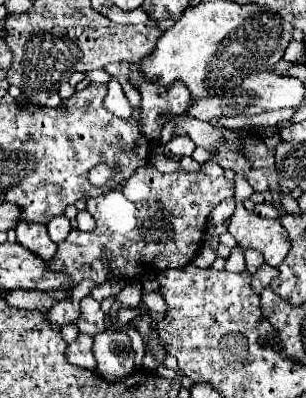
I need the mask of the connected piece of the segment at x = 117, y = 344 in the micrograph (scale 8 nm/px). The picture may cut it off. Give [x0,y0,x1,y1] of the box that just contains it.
[93,331,135,381]

